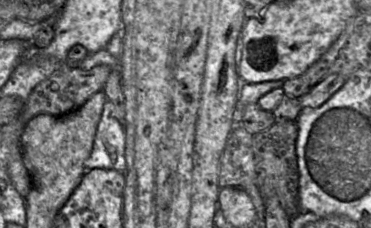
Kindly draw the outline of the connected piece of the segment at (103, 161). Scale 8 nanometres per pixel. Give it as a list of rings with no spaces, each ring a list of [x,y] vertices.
[[[108,99],[104,104],[92,152],[85,161],[86,170],[93,168],[115,169],[125,173],[125,128],[112,115],[114,105]]]

